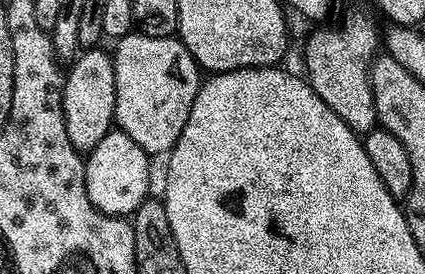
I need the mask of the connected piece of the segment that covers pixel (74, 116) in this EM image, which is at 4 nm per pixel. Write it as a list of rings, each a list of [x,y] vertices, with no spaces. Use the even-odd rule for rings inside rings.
[[[98,47],[95,49],[84,50],[73,62],[74,65],[66,72],[62,84],[62,109],[65,115],[65,126],[67,127],[68,138],[78,149],[78,152],[87,153],[96,146],[99,141],[107,134],[114,124],[114,105],[115,105],[115,75],[113,59],[108,50]]]

